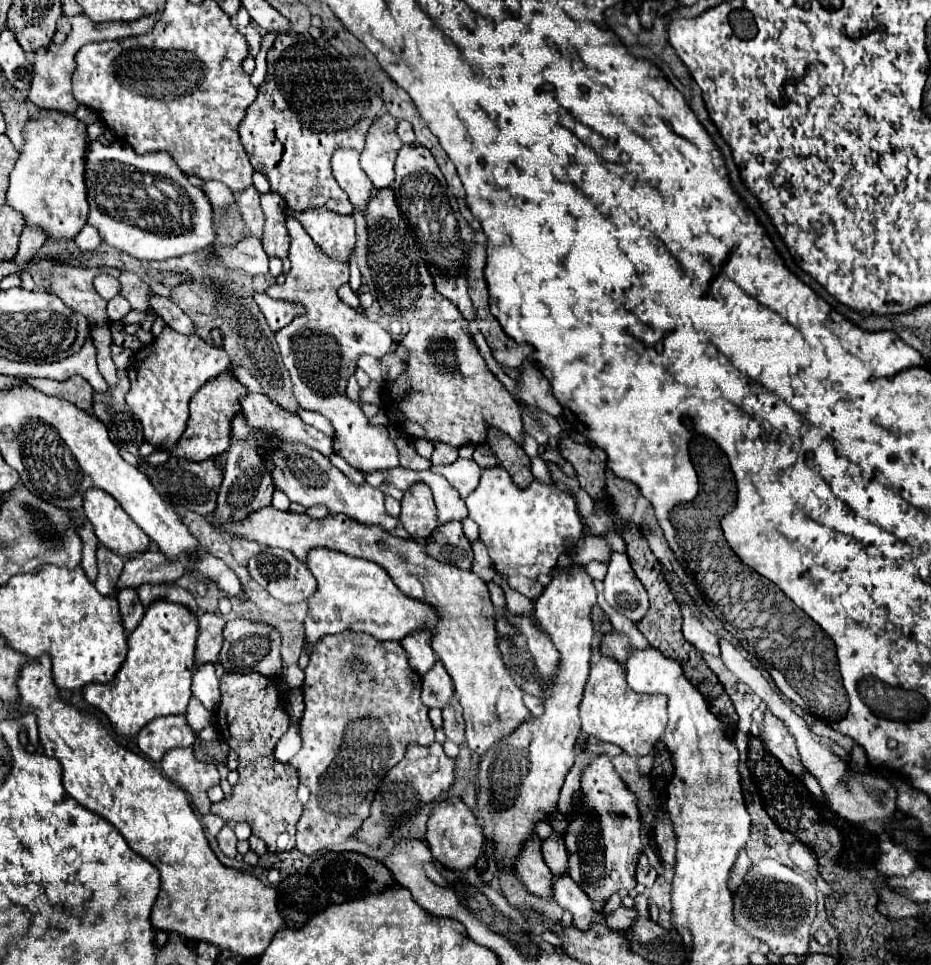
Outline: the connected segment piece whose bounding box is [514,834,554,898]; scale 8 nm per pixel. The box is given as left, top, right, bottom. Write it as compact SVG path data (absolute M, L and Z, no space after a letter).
M532 834L520 848L520 854L516 856L516 872L522 878L522 882L526 884L526 888L540 896L540 898L552 898L552 872L546 866L546 862L542 860L542 852L540 852L540 844L542 840Z

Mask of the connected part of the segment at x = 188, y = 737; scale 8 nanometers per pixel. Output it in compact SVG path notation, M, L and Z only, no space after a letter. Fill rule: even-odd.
M184 714L154 718L138 732L138 746L146 758L158 762L168 750L192 746L196 732L188 726Z

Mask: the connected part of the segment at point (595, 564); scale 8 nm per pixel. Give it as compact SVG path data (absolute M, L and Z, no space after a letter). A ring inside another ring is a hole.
M592 560L592 562L586 564L586 572L590 572L592 578L602 580L606 576L606 564L604 562L598 562L598 560Z

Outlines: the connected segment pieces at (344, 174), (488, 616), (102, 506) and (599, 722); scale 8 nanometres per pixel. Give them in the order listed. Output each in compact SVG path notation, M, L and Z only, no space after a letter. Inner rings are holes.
M338 148L332 154L332 174L336 182L342 186L342 190L348 194L352 206L366 210L374 186L358 164L358 150Z
M266 506L240 522L224 522L222 530L238 538L254 540L262 546L286 548L302 562L306 560L308 548L316 546L378 562L382 568L386 568L404 596L432 606L438 614L438 620L430 628L430 644L452 676L456 696L464 708L466 742L468 748L478 756L494 746L494 742L508 736L516 724L522 724L522 720L530 718L530 710L522 702L522 690L508 674L496 646L496 610L490 602L488 586L474 572L454 568L452 564L442 564L428 556L422 544L414 540L402 540L390 532L382 532L380 528L366 528L366 524L358 524L356 520L350 520L342 514L310 520L306 514L280 512L272 506Z
M88 488L84 492L84 516L92 522L94 532L100 540L100 544L104 544L108 550L120 554L120 556L134 556L134 554L142 554L150 548L150 538L142 532L142 528L138 528L134 524L134 520L122 510L122 506L118 504L118 500L110 494L106 494L100 488Z
M596 634L592 640L592 660L590 660L590 676L584 688L584 698L580 704L580 720L582 732L598 742L618 744L628 756L646 756L652 752L654 744L662 736L668 714L666 702L668 698L662 694L638 694L630 690L626 684L626 670L612 656L600 652L602 636Z

